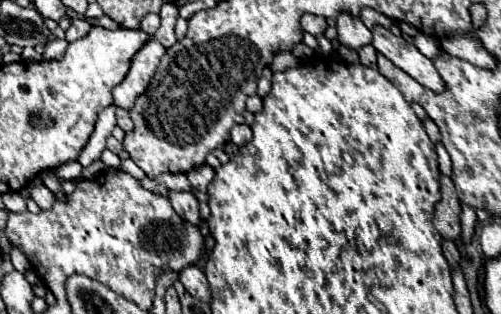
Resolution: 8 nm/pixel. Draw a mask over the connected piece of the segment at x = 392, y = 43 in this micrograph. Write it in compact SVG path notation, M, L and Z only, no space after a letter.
M377 26L373 30L373 48L385 54L393 64L397 64L403 72L413 76L419 84L433 92L443 92L447 88L445 80L433 66L433 60L423 56L415 44L407 42L403 36L395 36L391 30Z

